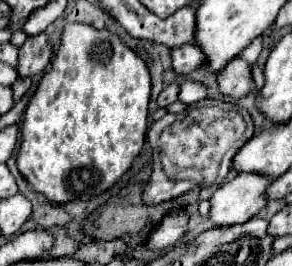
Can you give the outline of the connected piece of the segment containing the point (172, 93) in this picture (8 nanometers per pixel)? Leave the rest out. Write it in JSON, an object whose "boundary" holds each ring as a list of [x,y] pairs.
{"boundary":[[[178,82],[168,84],[168,86],[160,92],[160,96],[158,96],[158,106],[160,106],[160,108],[170,106],[172,102],[178,100],[178,94],[180,94],[180,84],[178,84]]]}

